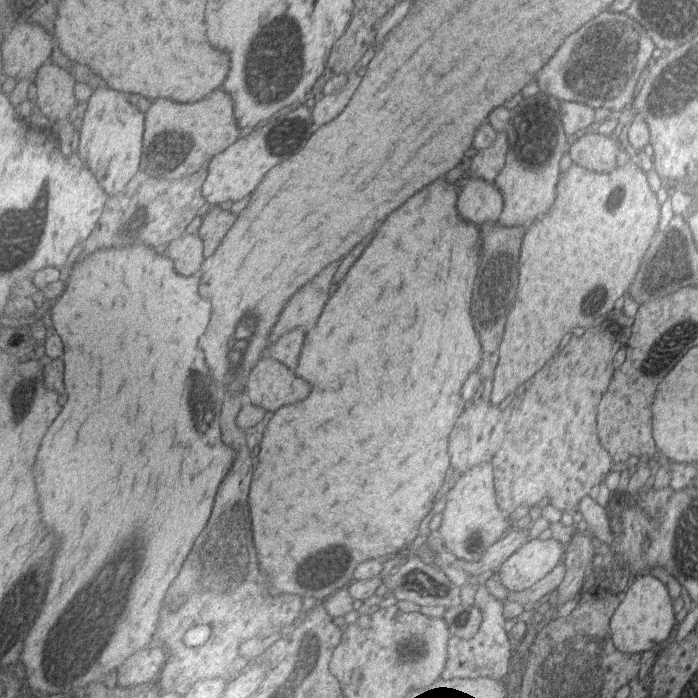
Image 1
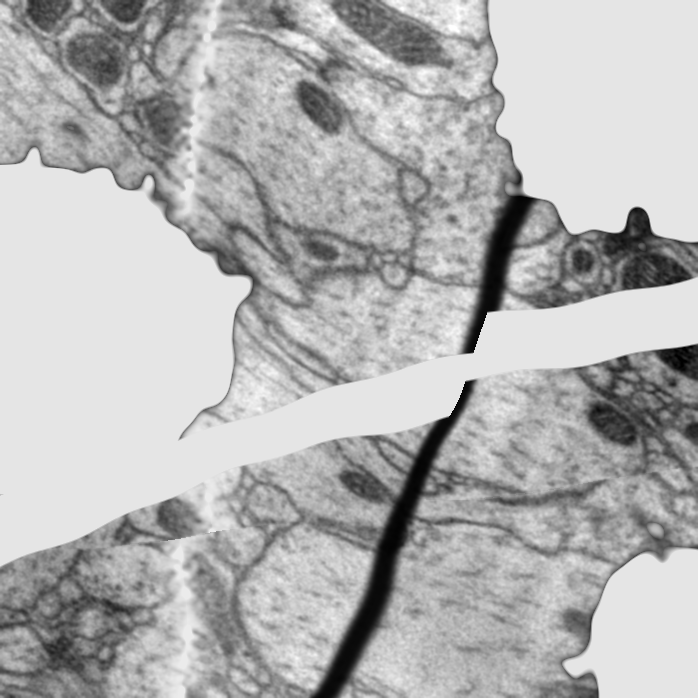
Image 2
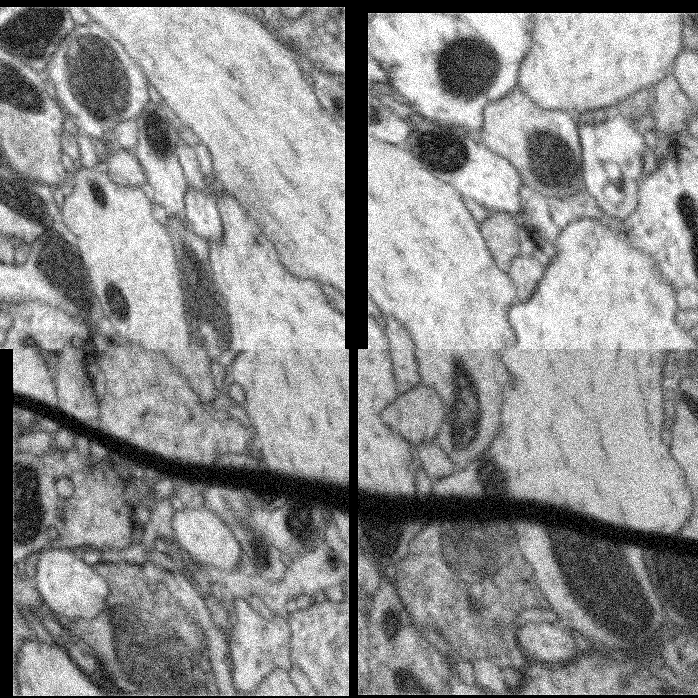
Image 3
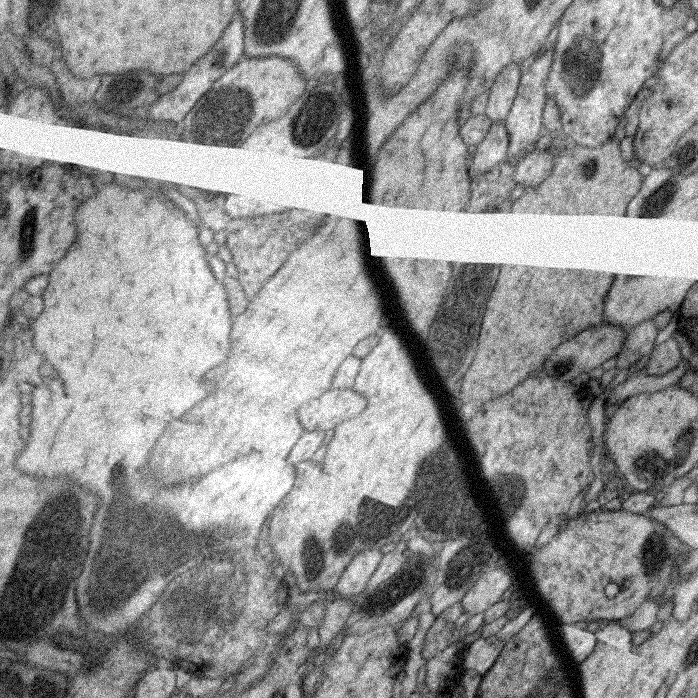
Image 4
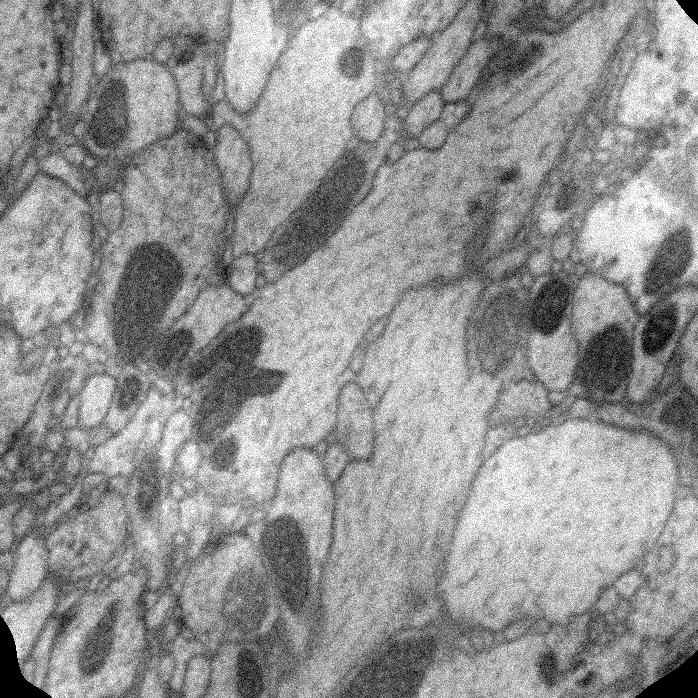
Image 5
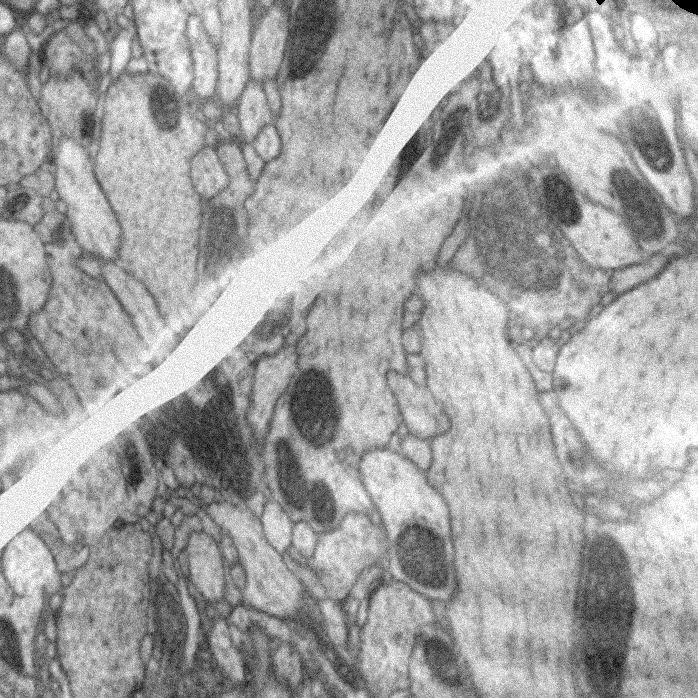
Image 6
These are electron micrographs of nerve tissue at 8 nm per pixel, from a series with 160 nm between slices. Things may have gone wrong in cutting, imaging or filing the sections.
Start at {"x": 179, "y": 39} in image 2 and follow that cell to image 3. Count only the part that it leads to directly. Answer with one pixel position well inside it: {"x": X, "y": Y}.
{"x": 124, "y": 169}

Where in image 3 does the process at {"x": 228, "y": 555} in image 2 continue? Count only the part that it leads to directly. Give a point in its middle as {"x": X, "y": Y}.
{"x": 525, "y": 274}

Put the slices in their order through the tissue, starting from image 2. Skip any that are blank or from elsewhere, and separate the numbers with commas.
2, 1, 3, 4, 5, 6

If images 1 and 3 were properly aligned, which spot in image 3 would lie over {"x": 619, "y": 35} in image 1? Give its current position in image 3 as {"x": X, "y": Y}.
{"x": 79, "y": 50}

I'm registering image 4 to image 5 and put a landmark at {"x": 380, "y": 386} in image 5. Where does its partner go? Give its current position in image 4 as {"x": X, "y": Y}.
{"x": 352, "y": 368}

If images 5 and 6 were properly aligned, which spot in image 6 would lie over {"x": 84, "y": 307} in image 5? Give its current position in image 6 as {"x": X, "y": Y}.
{"x": 130, "y": 483}

